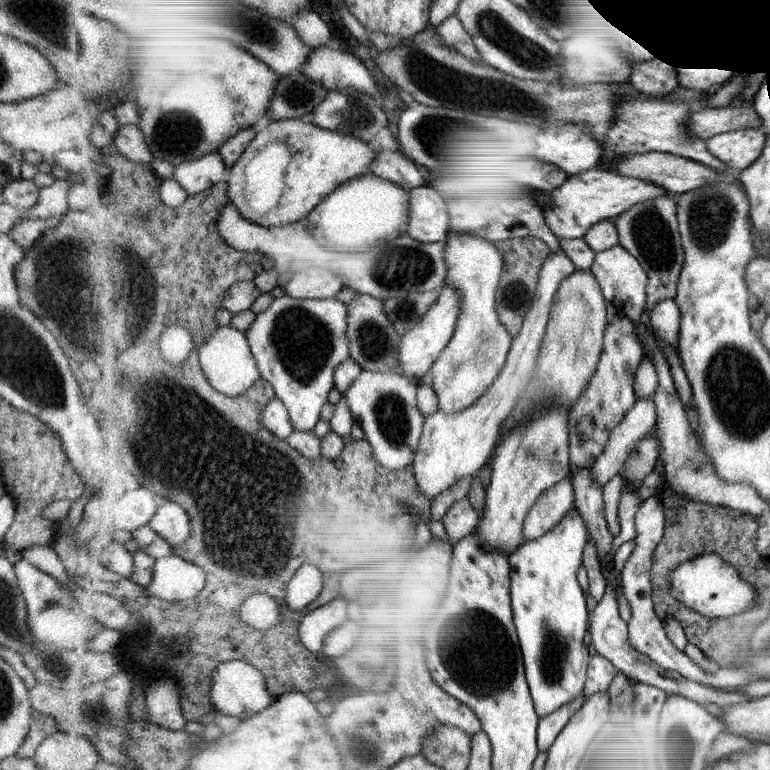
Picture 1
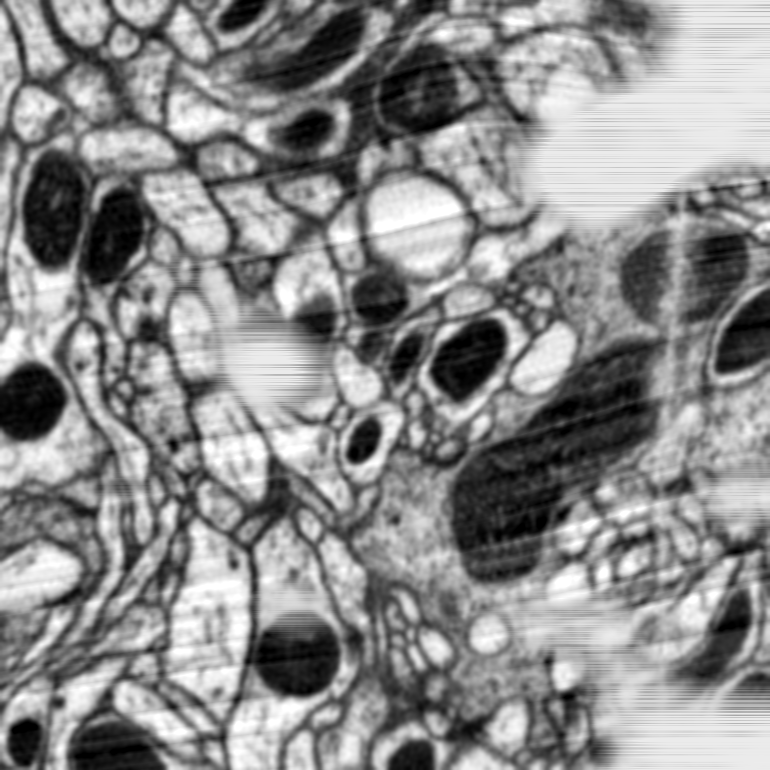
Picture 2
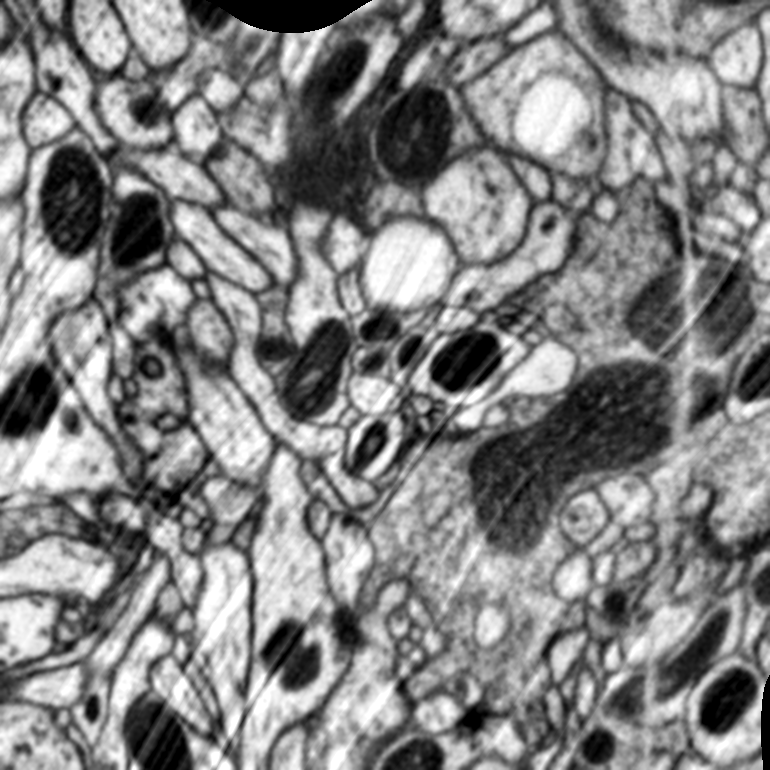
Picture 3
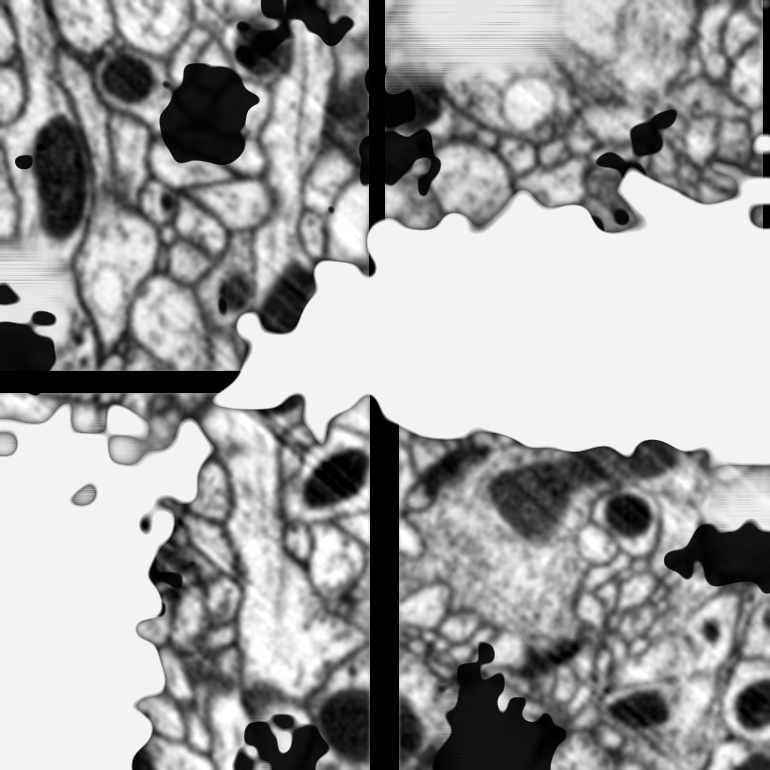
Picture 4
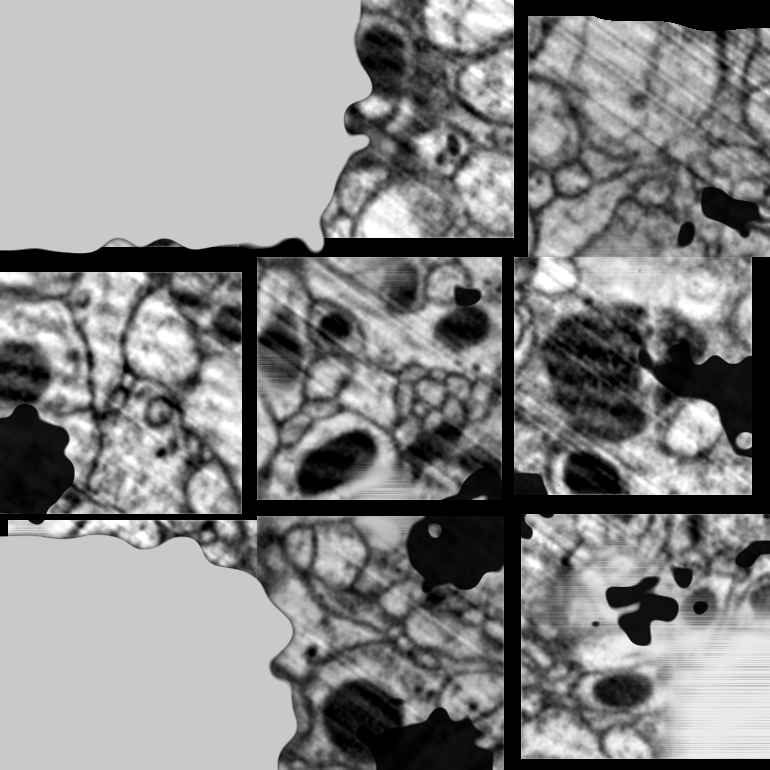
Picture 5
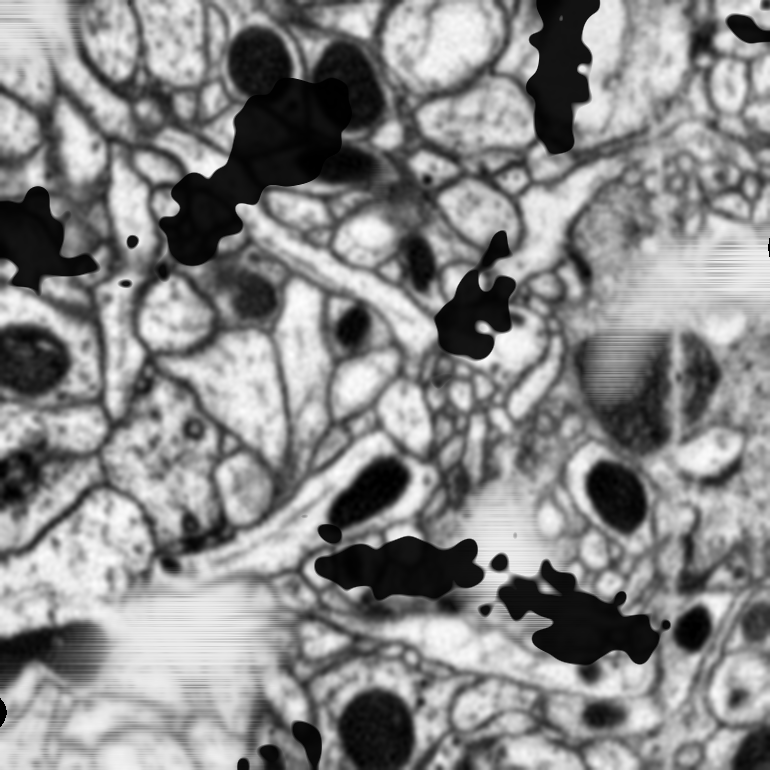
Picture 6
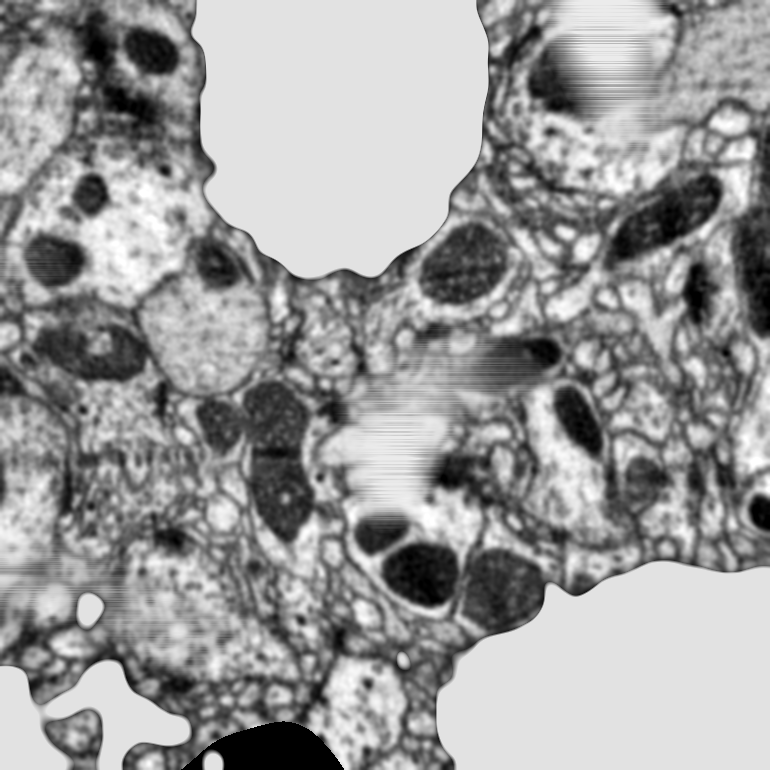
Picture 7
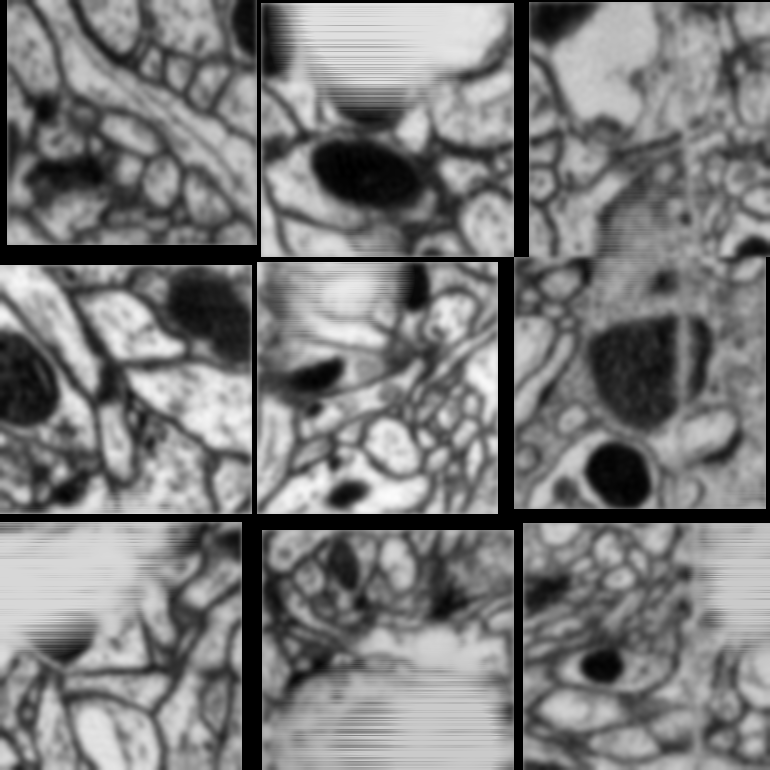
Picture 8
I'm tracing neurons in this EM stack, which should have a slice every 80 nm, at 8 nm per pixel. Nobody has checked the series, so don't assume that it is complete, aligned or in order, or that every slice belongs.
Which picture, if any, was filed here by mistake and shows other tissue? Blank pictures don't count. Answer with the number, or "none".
7

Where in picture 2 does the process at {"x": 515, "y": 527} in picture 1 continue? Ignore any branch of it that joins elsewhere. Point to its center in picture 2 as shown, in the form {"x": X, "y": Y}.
{"x": 233, "y": 452}

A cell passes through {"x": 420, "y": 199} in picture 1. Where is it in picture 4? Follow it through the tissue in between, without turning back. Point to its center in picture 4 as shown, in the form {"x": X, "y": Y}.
{"x": 311, "y": 229}

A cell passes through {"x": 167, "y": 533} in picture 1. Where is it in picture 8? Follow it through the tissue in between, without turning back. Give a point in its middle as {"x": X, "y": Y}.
{"x": 609, "y": 552}

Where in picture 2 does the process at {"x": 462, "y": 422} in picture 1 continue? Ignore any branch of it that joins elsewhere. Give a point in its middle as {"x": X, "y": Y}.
{"x": 309, "y": 450}

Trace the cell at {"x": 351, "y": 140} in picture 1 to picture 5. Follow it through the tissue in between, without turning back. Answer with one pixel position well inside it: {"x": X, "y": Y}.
{"x": 499, "y": 196}

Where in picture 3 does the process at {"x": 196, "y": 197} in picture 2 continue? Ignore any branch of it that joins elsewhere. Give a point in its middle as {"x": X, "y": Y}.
{"x": 221, "y": 256}

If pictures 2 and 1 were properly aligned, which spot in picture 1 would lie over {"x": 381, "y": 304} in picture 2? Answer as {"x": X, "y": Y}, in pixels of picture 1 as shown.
{"x": 400, "y": 275}

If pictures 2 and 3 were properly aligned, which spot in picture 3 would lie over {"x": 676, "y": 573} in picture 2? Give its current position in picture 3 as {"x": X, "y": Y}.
{"x": 676, "y": 570}

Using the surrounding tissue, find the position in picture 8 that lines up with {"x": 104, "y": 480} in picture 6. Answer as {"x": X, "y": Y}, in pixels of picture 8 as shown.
{"x": 106, "y": 502}

